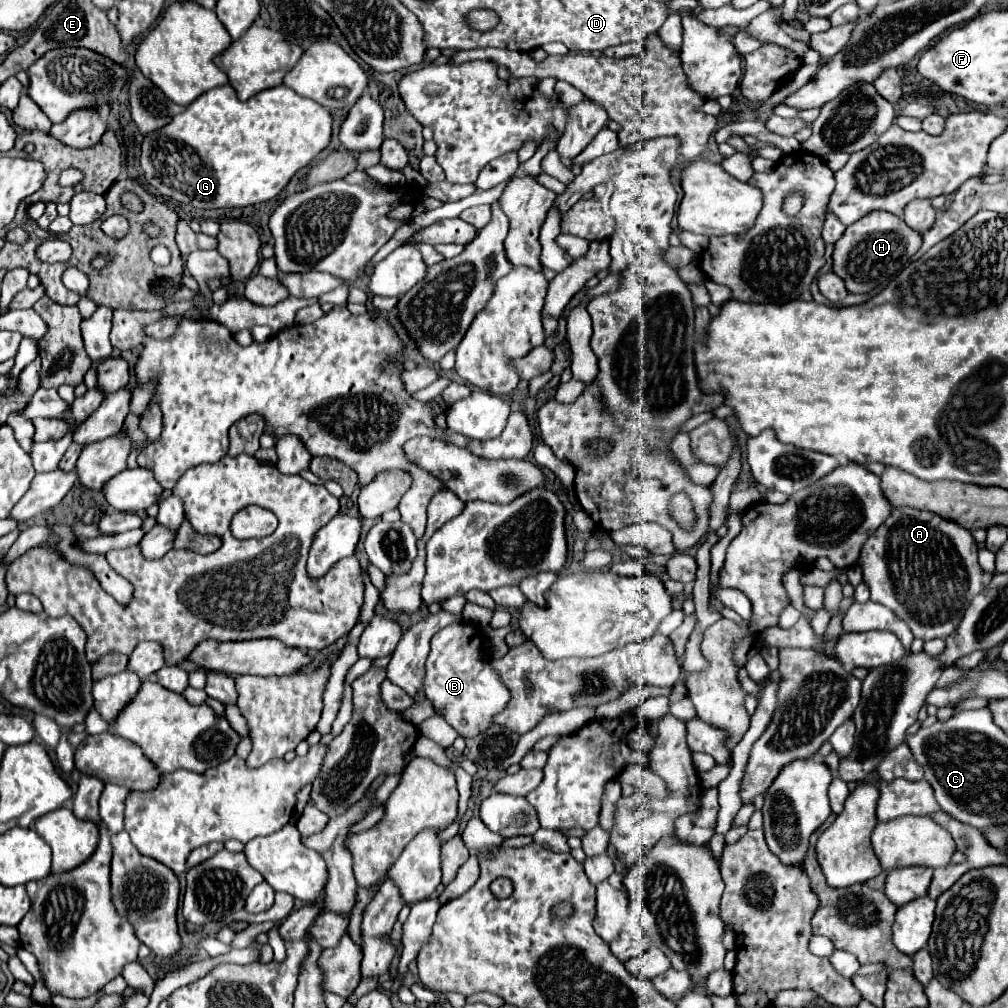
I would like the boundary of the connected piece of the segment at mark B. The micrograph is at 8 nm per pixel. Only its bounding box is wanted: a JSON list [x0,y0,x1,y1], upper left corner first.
[426,622,510,738]

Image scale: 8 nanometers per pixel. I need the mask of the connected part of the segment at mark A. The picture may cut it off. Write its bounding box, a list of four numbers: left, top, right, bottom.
[858,508,990,638]

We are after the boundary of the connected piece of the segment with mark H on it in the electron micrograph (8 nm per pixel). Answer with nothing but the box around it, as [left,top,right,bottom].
[834,212,922,294]

